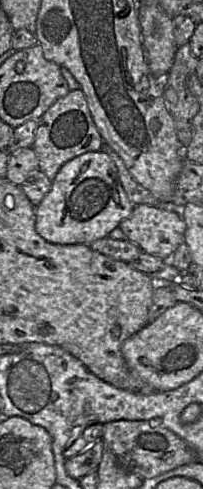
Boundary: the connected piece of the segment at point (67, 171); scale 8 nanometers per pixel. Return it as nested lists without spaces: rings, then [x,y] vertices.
[[[102,149],[88,151],[67,161],[52,180],[50,191],[36,206],[36,232],[55,244],[90,244],[104,238],[134,209],[118,170]]]

